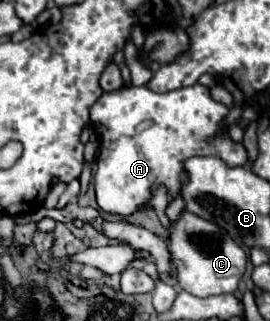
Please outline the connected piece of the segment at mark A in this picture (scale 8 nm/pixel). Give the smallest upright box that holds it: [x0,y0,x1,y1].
[89,84,247,220]

